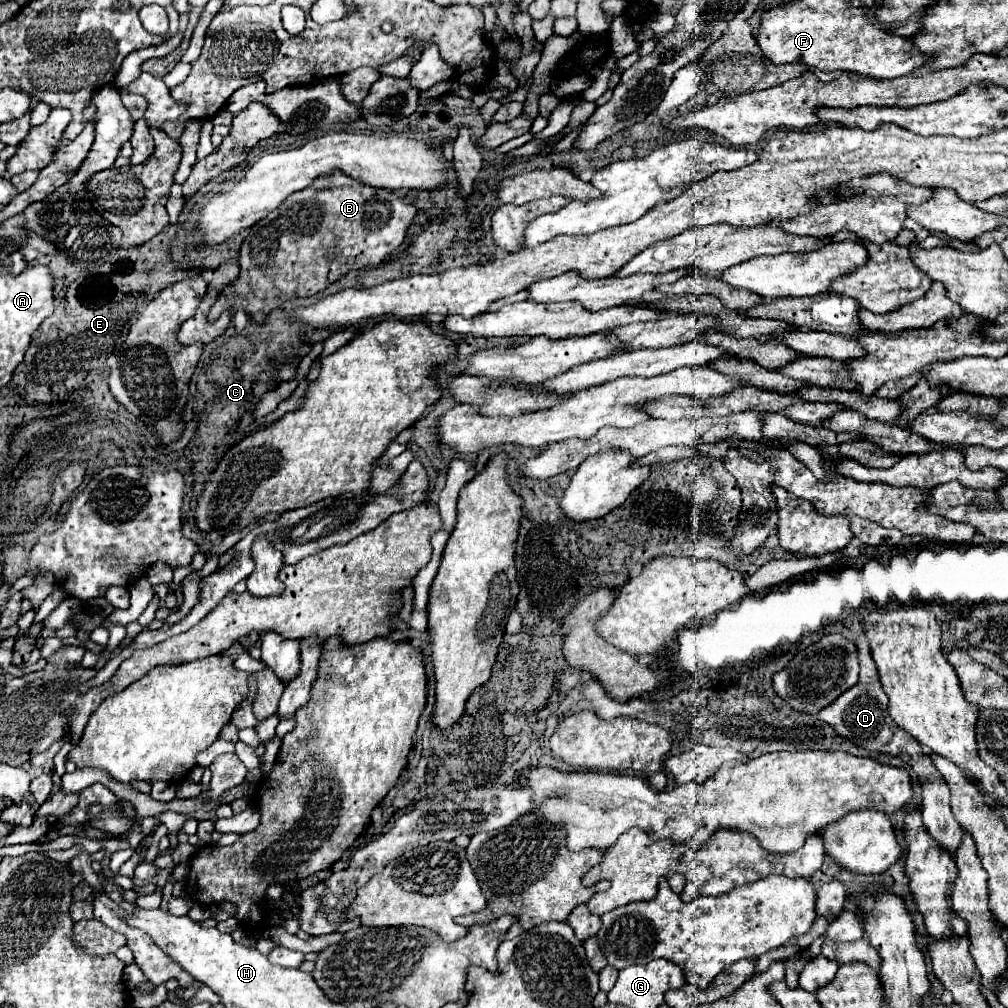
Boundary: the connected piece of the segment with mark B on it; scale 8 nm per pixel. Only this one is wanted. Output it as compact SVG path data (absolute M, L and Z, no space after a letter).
M334 170L330 176L320 176L312 182L310 188L304 188L290 198L286 198L278 210L270 212L264 220L254 224L244 236L240 248L240 276L228 284L220 294L214 306L208 312L208 320L214 322L222 310L236 312L238 306L244 308L258 324L282 302L296 296L314 296L322 292L330 282L336 282L344 274L364 266L378 266L386 260L398 246L404 242L406 230L416 216L416 206L396 196L388 188L374 188L360 180L346 176L340 170Z

